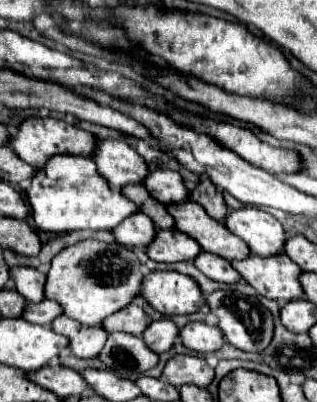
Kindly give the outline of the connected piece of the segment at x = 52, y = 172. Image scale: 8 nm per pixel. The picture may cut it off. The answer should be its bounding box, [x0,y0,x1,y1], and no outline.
[27,156,139,232]

